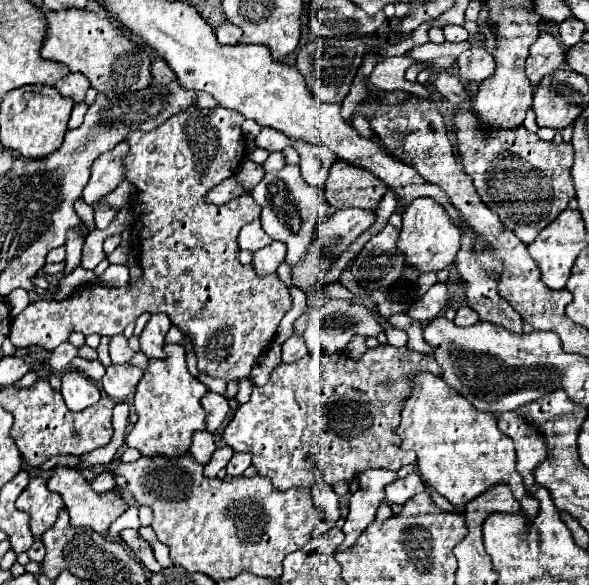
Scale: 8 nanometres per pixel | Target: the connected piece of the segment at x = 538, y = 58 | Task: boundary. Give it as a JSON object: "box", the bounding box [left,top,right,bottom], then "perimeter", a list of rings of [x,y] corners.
{"box":[526,31,564,87],"perimeter":[[[542,31],[538,39],[530,45],[530,55],[526,59],[526,75],[530,83],[536,87],[538,81],[558,69],[564,61],[564,47],[562,43],[552,35]]]}

